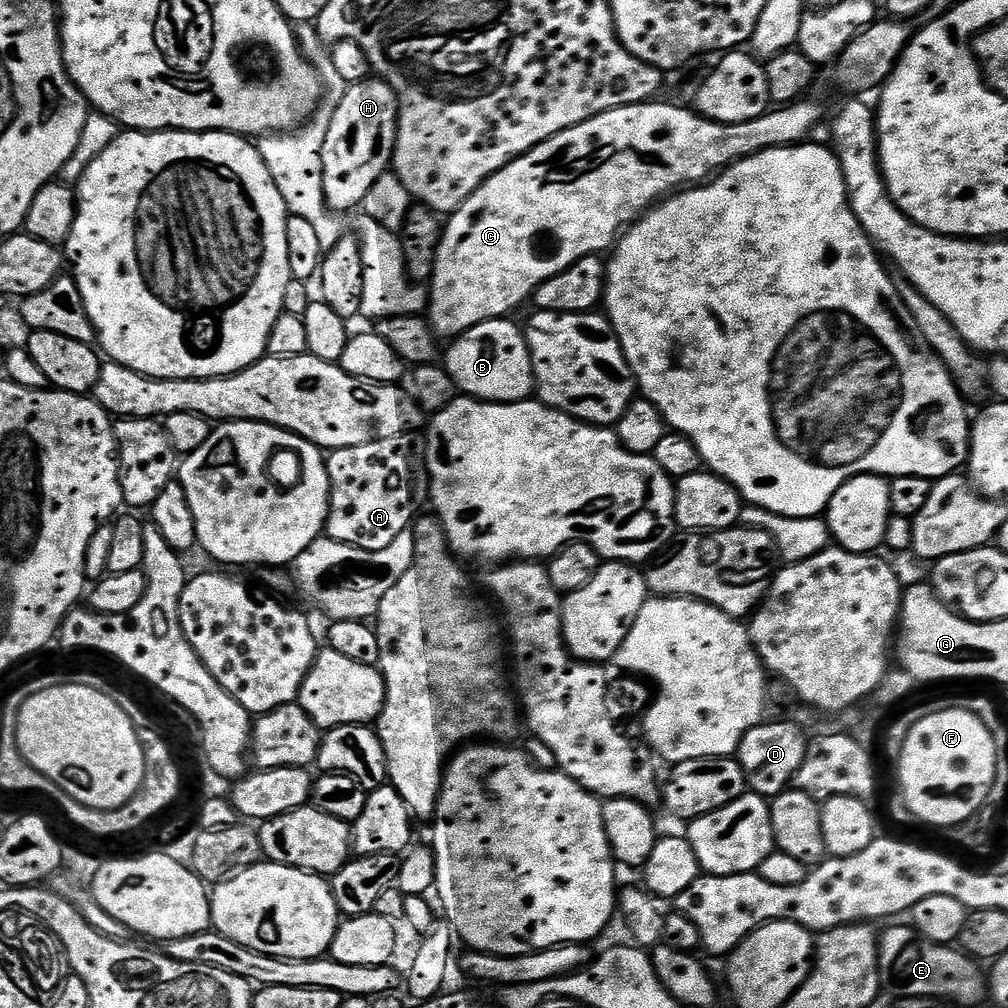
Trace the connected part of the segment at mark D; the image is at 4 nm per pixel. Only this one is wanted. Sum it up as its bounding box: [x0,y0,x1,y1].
[738,718,810,798]

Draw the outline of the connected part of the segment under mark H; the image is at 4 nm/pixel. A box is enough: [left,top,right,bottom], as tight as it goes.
[322,78,396,213]

